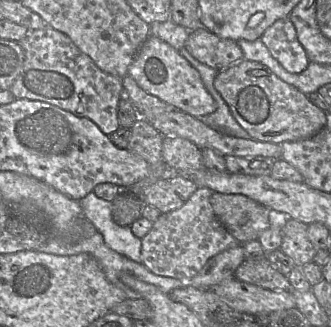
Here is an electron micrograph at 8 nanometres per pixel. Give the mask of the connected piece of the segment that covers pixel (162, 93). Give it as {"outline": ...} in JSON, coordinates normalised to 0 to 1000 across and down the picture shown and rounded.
{"outline":[[[453,107],[444,116],[393,199],[387,229],[444,284],[592,361],[653,336],[653,312],[619,269],[601,220],[538,153],[474,113]]]}

